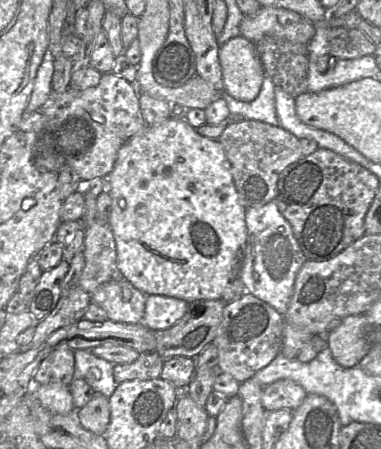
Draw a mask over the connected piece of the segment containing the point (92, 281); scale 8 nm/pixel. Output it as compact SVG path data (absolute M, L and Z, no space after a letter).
M96 220L84 228L85 265L79 286L92 295L103 283L123 278L117 267L117 251L109 222Z

